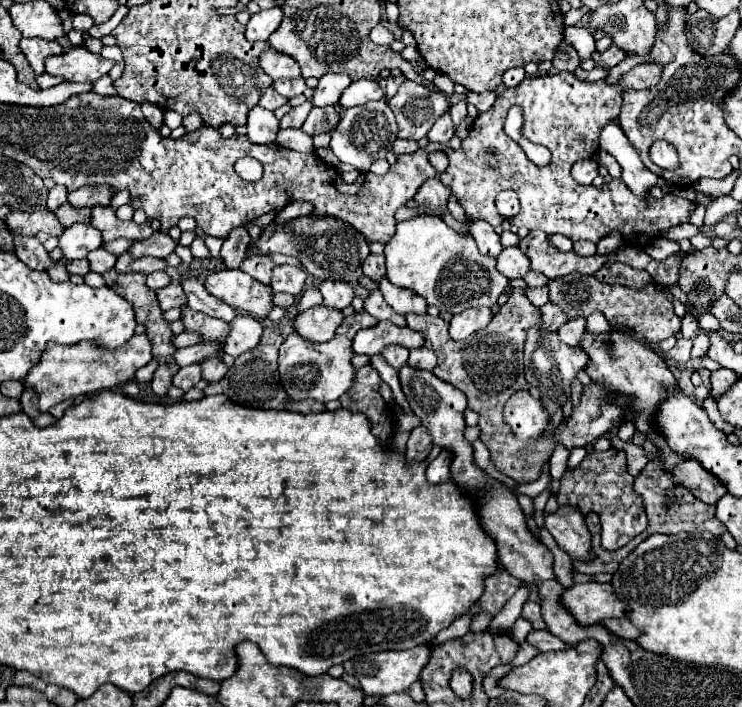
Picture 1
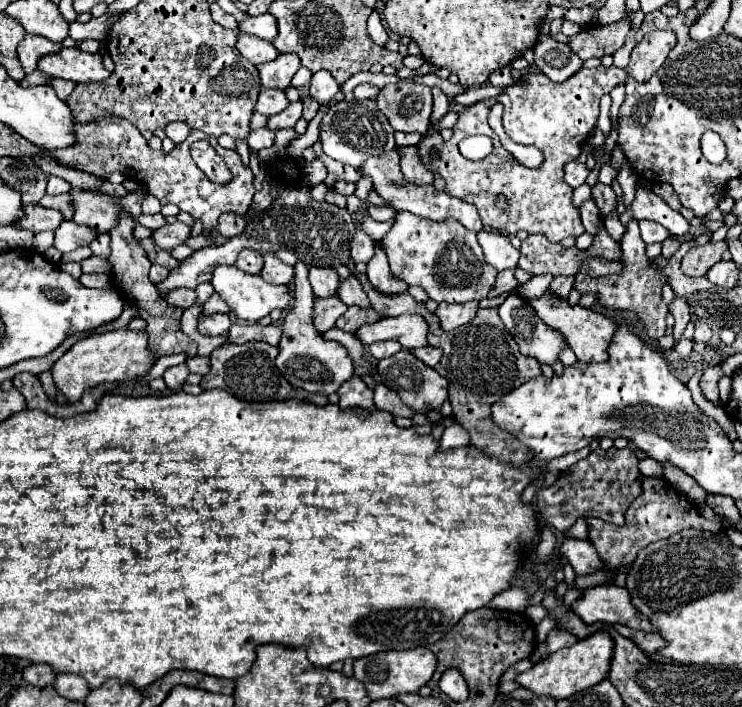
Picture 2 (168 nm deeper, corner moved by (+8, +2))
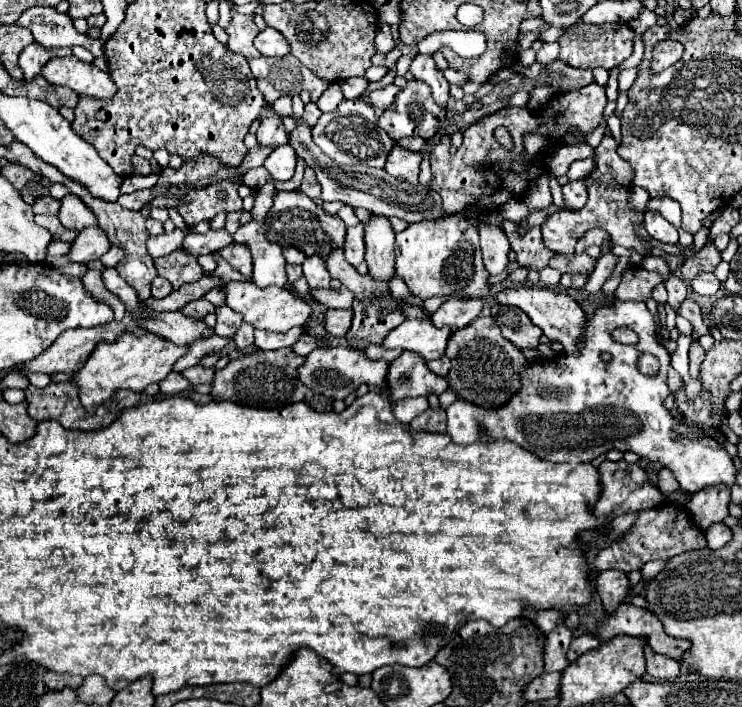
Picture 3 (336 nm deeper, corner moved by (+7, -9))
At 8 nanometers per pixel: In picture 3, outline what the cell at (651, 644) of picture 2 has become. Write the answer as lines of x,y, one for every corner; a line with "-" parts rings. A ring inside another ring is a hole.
650,646
644,648
644,656
646,656
646,672
652,680
656,682
672,682
676,680
678,672
680,672
680,664
664,654
656,654

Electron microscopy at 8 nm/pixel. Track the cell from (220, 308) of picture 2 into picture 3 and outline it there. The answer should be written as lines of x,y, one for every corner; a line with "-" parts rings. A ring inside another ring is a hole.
222,304
222,306
216,306
216,316
218,316
218,324
216,324
216,332
218,336
226,336
226,338
232,338
238,328
242,326
242,316
238,312
234,312
230,306

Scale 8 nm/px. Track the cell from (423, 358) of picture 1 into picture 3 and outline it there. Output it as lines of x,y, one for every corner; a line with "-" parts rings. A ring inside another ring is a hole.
442,356
442,358
438,358
438,360
428,362
428,368
430,368
434,374
438,374
438,376
446,376
446,372
448,372
448,368
450,368
450,360
448,360
446,356

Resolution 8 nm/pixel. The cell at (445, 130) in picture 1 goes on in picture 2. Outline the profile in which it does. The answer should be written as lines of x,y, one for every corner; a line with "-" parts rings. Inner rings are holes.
433,87
433,115
431,115
433,123
437,123
449,111
449,105
451,103
449,103
447,95
439,87

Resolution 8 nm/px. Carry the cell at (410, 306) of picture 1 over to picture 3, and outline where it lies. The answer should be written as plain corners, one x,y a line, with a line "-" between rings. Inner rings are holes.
384,216
366,222
366,264
370,276
388,284
394,278
394,232

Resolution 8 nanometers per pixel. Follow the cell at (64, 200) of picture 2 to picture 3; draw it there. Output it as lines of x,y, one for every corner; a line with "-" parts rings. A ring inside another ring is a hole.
42,196
42,200
36,200
36,204
32,208
34,208
34,214
56,216
60,210
60,200
54,200
52,196

